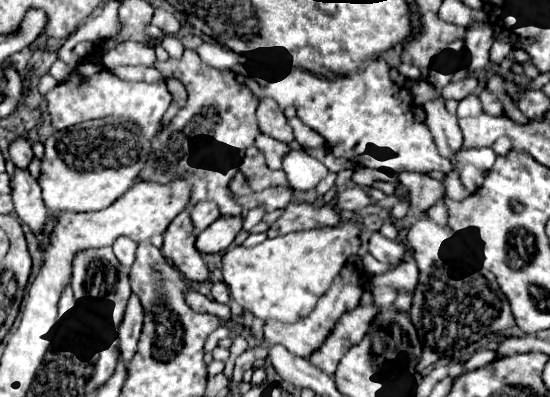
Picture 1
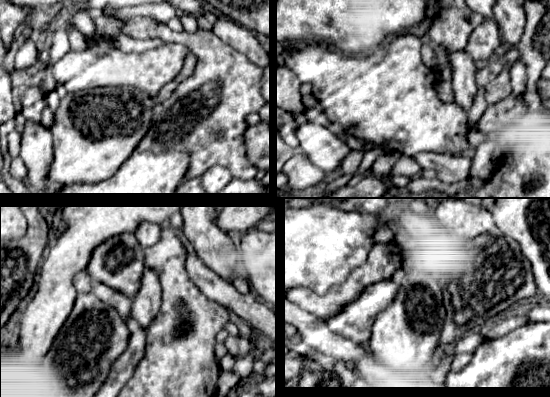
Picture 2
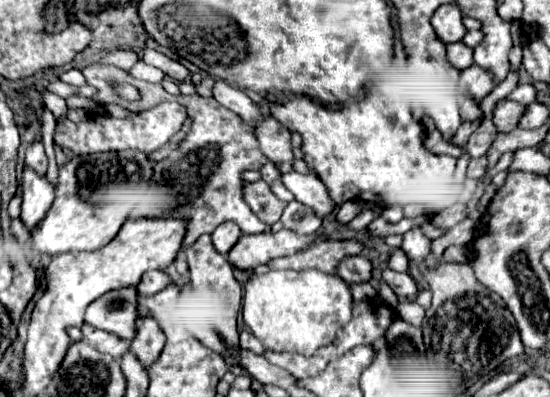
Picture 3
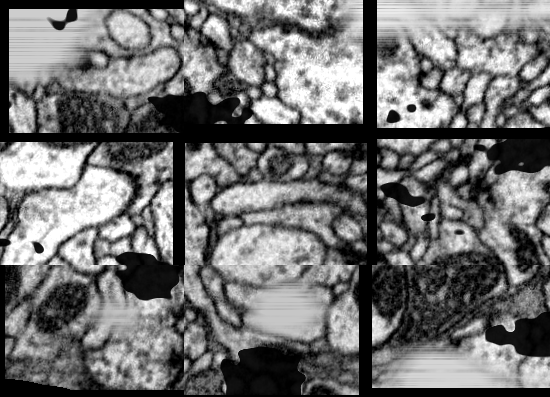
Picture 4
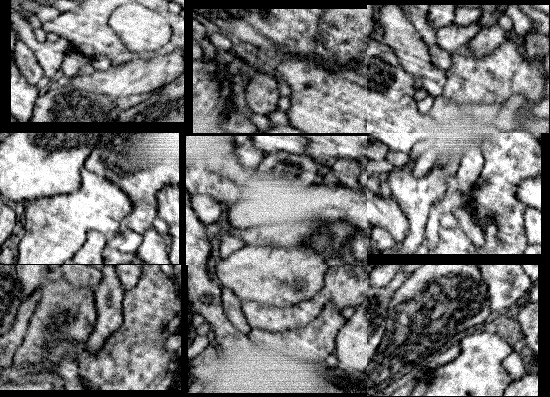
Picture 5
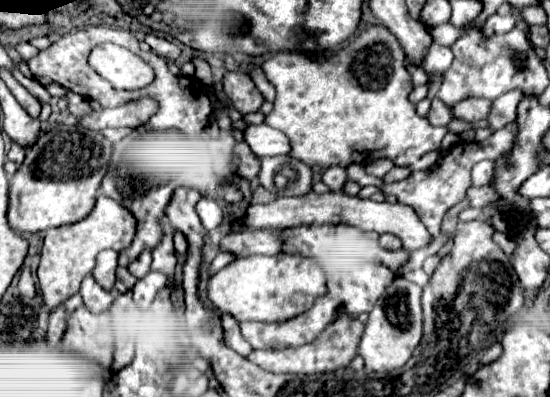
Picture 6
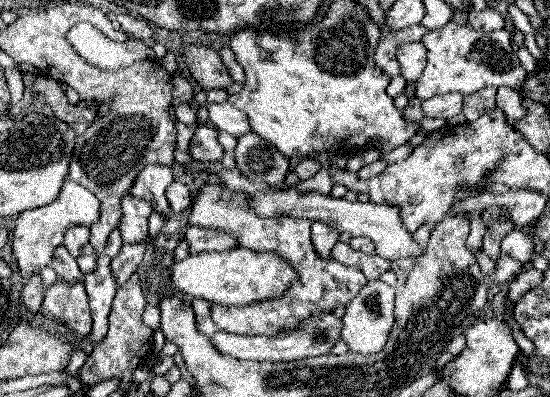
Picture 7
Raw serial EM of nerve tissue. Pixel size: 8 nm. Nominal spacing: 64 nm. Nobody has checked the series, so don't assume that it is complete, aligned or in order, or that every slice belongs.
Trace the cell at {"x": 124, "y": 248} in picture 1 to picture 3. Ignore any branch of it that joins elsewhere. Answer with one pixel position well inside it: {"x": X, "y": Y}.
{"x": 154, "y": 282}

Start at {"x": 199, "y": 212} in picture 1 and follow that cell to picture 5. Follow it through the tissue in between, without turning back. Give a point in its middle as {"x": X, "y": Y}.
{"x": 206, "y": 207}

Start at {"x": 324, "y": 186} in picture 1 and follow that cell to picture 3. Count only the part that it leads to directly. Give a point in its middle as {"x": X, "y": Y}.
{"x": 348, "y": 212}

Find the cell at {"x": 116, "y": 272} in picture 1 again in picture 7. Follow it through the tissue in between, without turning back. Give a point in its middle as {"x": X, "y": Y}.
{"x": 79, "y": 236}

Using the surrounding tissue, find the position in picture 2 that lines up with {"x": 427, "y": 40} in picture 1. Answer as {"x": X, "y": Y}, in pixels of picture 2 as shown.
{"x": 457, "y": 24}

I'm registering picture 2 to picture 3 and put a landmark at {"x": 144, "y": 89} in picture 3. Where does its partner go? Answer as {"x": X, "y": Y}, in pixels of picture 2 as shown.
{"x": 153, "y": 25}

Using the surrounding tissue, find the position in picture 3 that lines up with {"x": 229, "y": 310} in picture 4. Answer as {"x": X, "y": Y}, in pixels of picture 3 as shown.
{"x": 271, "y": 377}

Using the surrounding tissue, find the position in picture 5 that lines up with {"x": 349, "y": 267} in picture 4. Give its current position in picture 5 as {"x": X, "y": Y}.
{"x": 360, "y": 291}

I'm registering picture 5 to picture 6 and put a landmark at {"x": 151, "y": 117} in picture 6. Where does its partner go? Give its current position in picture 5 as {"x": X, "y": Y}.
{"x": 163, "y": 86}

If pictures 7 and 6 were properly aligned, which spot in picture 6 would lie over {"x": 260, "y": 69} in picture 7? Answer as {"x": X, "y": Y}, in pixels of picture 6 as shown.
{"x": 293, "y": 86}

